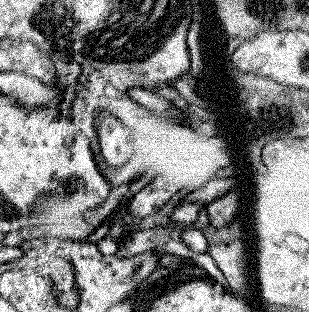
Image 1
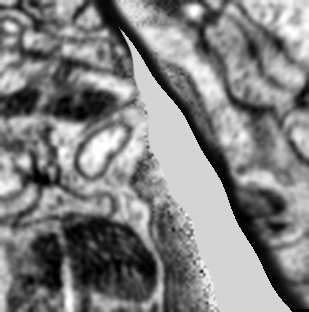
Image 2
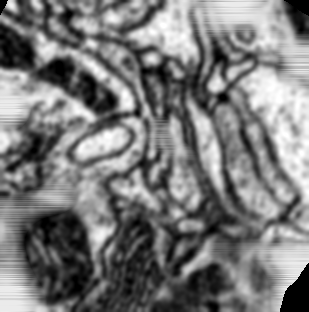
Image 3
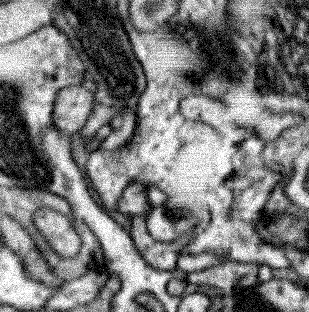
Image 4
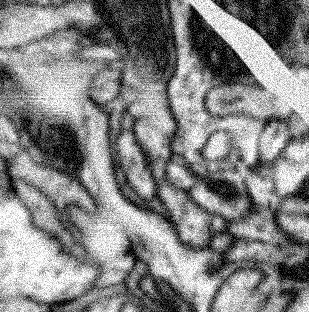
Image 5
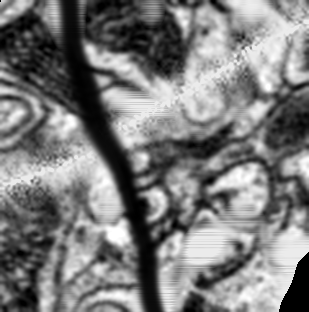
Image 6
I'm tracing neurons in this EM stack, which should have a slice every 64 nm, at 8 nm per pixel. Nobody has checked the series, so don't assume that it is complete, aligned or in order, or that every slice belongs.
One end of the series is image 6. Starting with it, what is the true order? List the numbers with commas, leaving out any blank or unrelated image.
6, 4, 5, 2, 3, 1

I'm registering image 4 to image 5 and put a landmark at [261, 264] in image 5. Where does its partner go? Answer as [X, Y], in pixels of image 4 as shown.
[216, 286]

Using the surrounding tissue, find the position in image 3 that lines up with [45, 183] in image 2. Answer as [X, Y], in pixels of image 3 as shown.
[29, 155]

